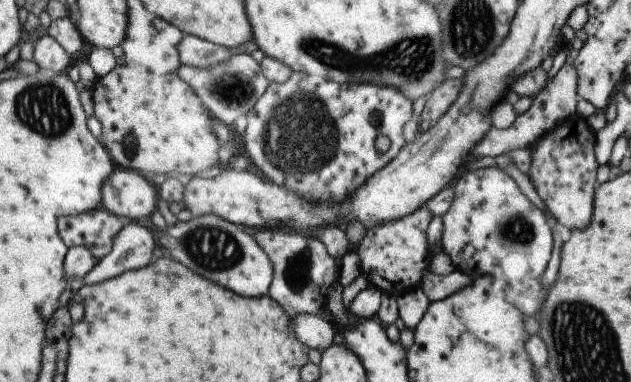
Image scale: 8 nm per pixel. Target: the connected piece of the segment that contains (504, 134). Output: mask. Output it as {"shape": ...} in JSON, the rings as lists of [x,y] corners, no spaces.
{"shape":[[[565,60],[557,73],[548,80],[545,88],[532,98],[532,103],[527,112],[519,115],[518,120],[511,128],[493,127],[488,136],[475,148],[473,159],[498,157],[505,152],[511,152],[511,150],[529,149],[544,133],[551,132],[565,119],[573,117],[576,114],[575,104],[577,104],[576,72],[572,62]]]}

